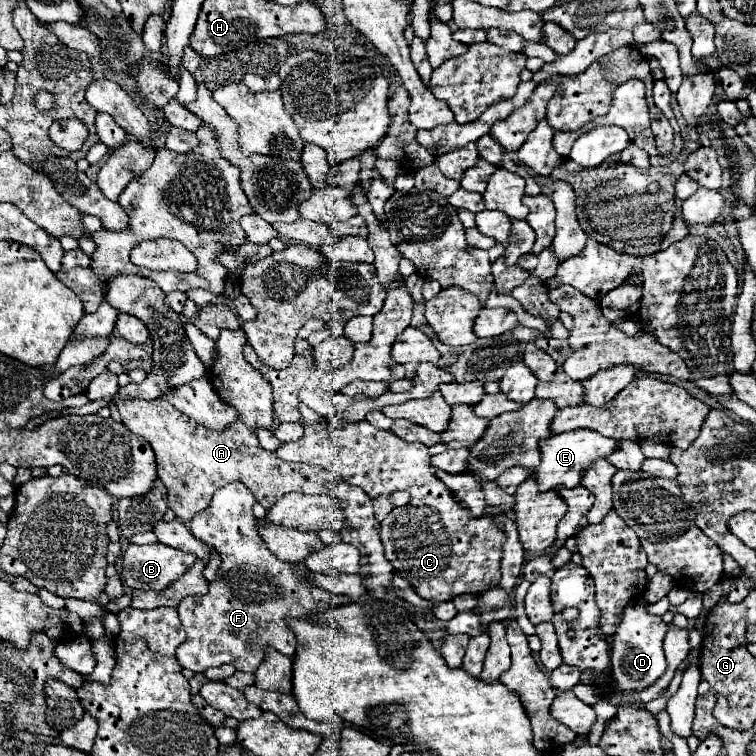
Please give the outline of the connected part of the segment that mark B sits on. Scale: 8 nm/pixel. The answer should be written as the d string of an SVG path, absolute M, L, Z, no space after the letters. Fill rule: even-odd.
M160 542L148 546L130 544L122 556L122 580L132 590L164 590L194 562L194 554L184 554Z

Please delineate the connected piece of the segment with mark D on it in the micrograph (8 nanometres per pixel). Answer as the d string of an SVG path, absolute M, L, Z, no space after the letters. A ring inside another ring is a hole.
M644 598L634 600L632 604L628 604L628 608L624 608L622 620L612 636L612 646L610 646L612 678L614 678L616 690L640 692L640 690L652 686L664 674L666 658L664 658L664 650L662 650L662 640L664 640L666 630L668 630L668 626L662 622L660 616L648 614Z

